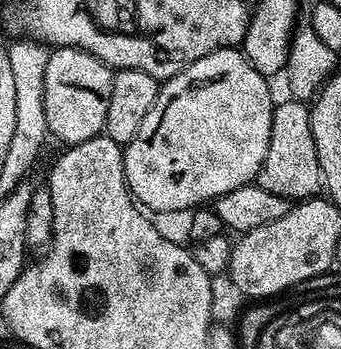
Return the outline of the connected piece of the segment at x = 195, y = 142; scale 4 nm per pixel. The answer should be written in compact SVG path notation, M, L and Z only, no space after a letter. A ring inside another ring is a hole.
M225 47L219 51L208 53L208 57L200 57L200 61L188 65L180 73L176 73L159 86L156 101L152 105L152 109L148 109L148 117L144 117L140 129L136 129L136 137L132 137L132 141L125 144L122 156L124 157L126 186L130 188L131 195L150 213L155 213L154 211L186 210L186 212L189 212L191 209L201 208L203 205L219 199L224 193L232 193L232 189L240 189L253 184L257 180L258 171L264 165L264 157L268 153L268 141L272 133L272 117L274 116L275 106L276 104L269 95L267 76L261 75L246 60L246 56L242 54L241 50Z

